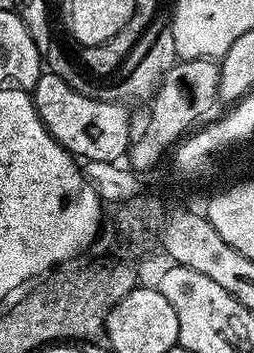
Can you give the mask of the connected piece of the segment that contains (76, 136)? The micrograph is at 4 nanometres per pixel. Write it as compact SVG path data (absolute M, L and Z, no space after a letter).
M42 71L39 82L31 89L33 104L37 108L39 118L48 132L64 146L74 157L82 161L94 160L95 162L117 162L128 153L131 147L131 136L129 140L129 112L124 103L106 102L81 94L73 90L67 82L63 81L51 71Z

